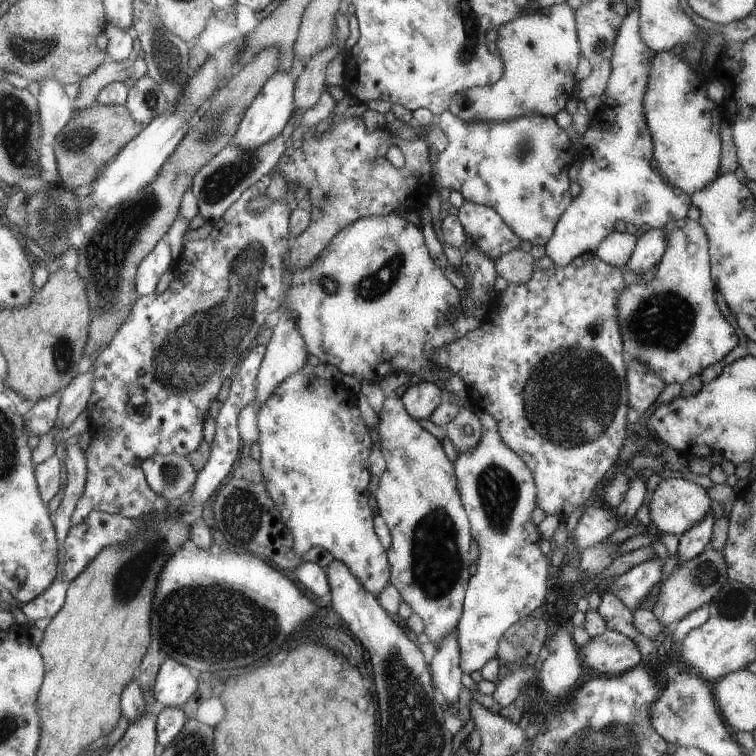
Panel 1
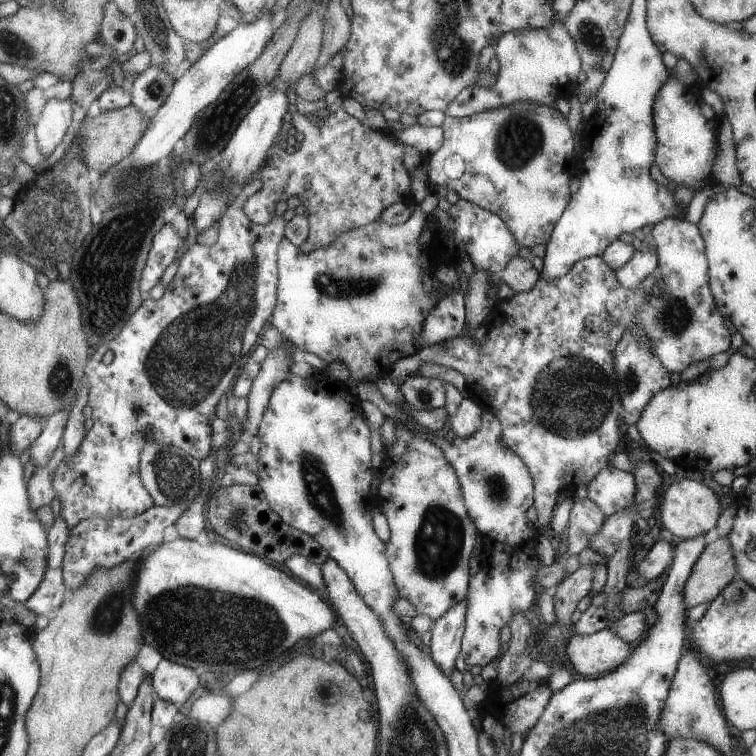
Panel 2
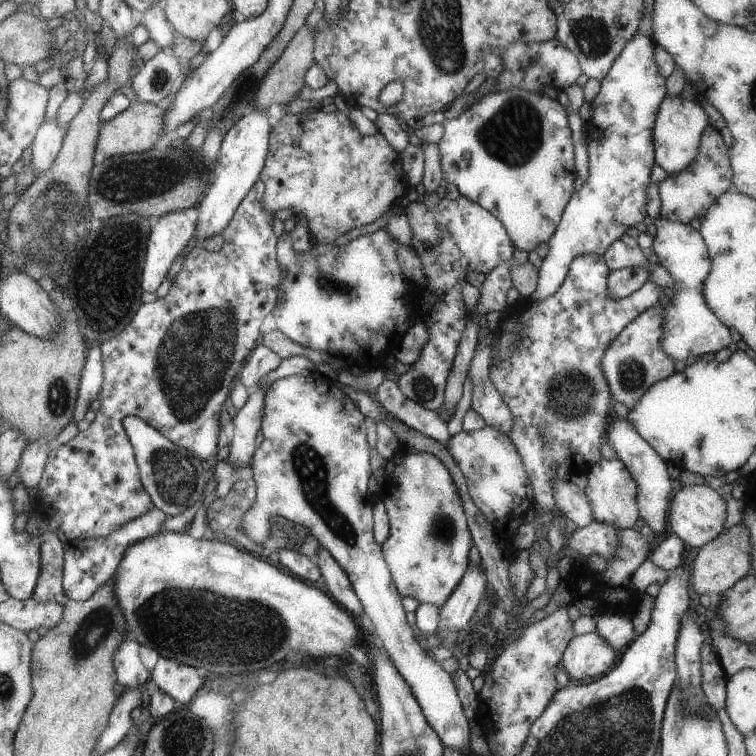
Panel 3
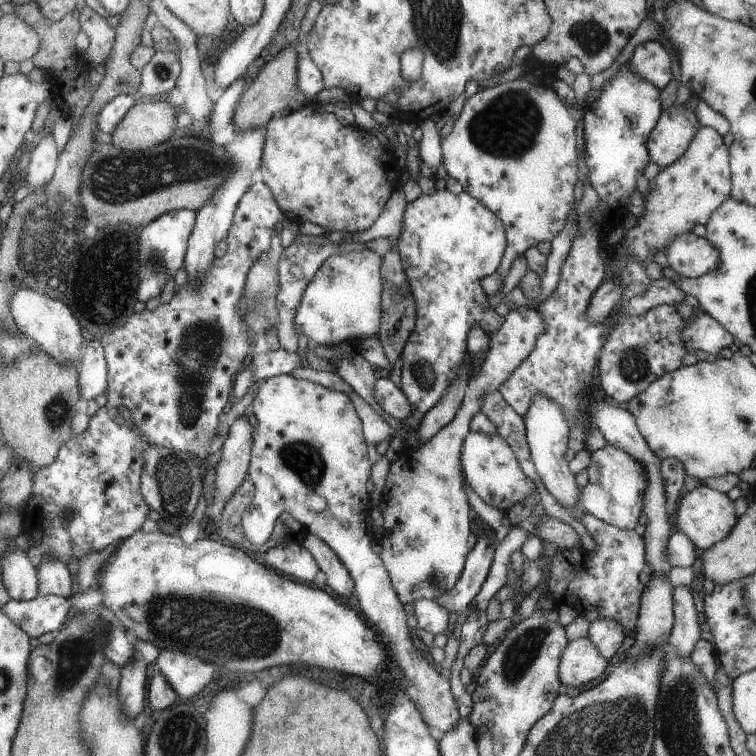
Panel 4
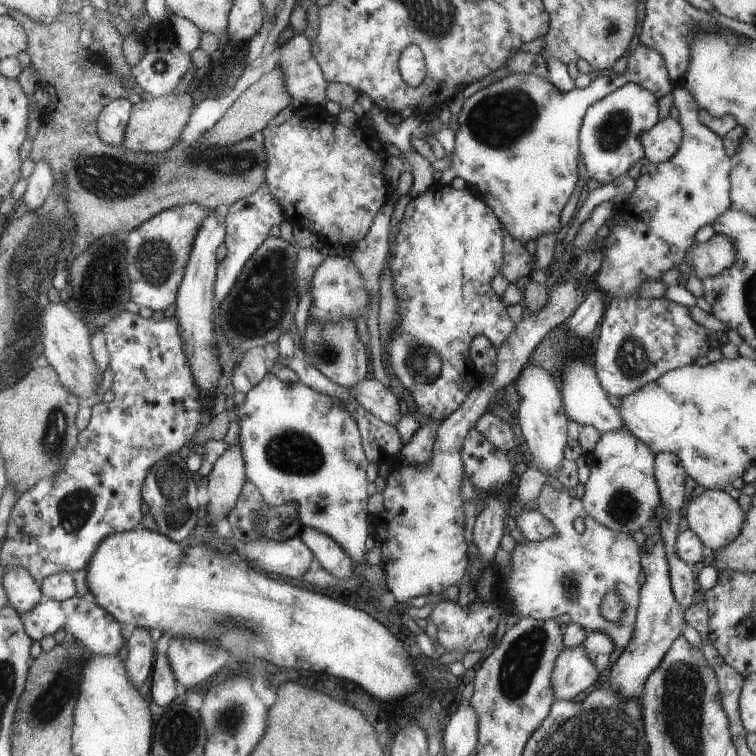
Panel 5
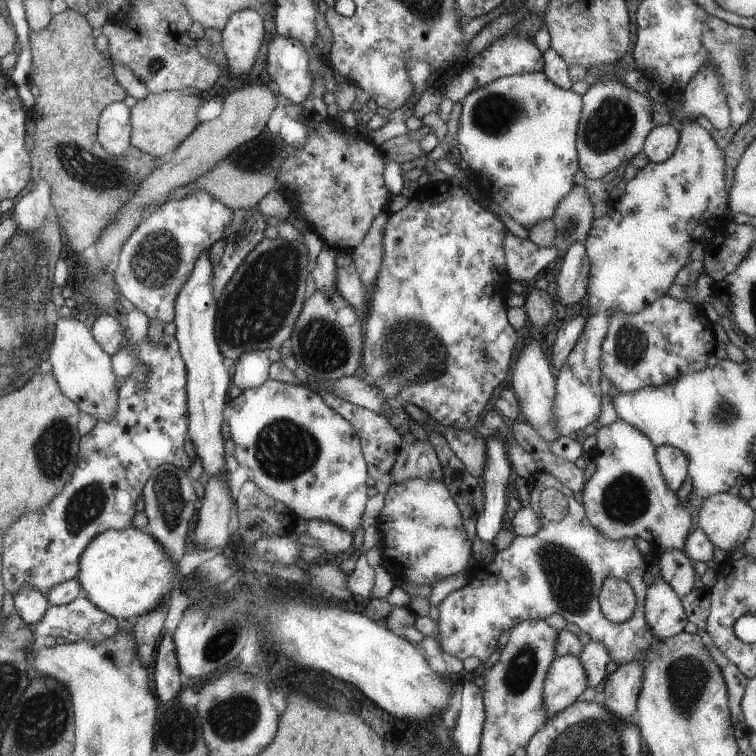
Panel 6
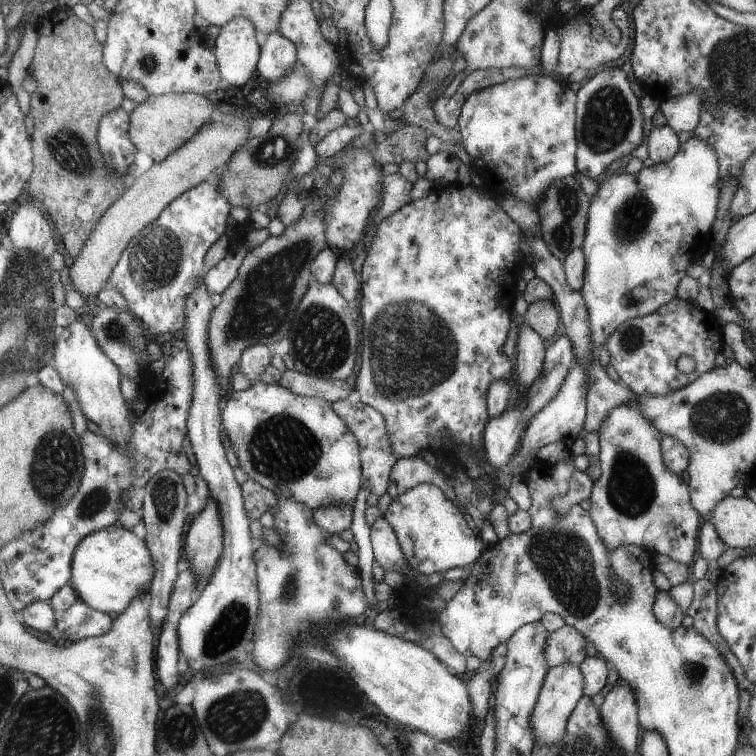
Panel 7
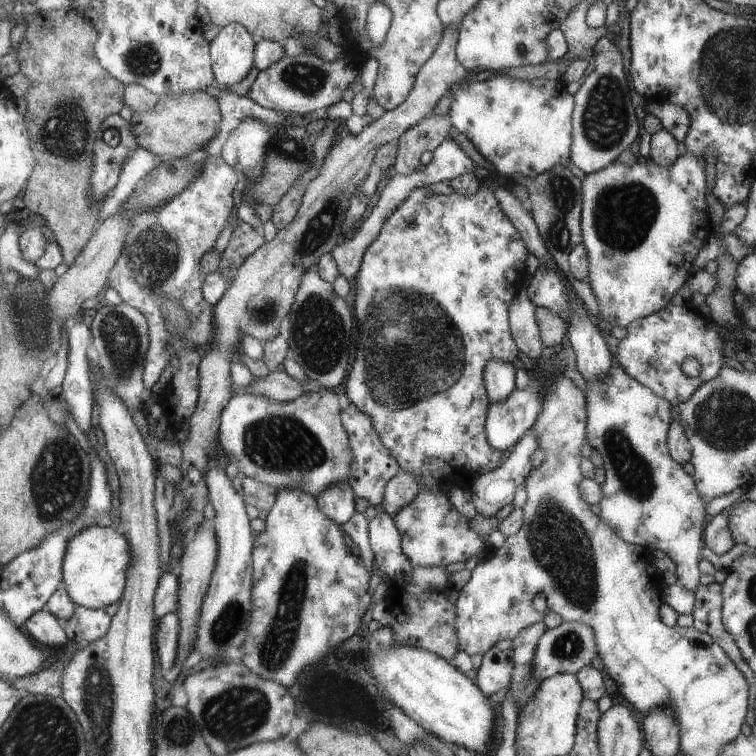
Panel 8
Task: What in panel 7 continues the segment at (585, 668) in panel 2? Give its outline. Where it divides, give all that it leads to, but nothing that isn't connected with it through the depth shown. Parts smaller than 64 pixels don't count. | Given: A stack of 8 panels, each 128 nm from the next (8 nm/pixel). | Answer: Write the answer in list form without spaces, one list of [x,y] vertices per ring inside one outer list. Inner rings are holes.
[[[564,663],[550,667],[545,675],[541,692],[539,692],[538,701],[534,705],[533,714],[530,716],[534,742],[543,745],[557,745],[566,735],[567,720],[570,719],[571,712],[577,707],[578,701],[584,694],[585,682],[578,666]]]

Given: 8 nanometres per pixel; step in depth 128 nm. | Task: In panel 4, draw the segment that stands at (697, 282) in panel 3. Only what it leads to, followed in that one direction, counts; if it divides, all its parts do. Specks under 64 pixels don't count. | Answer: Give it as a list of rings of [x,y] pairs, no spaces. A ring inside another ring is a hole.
[[[692,232],[676,236],[663,253],[669,268],[681,277],[700,277],[718,266],[718,249]],[[699,307],[694,310],[696,310],[696,318],[693,322],[688,322],[682,330],[682,340],[686,342],[687,350],[692,353],[701,350],[707,354],[717,354],[722,348],[733,348],[735,336],[731,336],[722,324]]]

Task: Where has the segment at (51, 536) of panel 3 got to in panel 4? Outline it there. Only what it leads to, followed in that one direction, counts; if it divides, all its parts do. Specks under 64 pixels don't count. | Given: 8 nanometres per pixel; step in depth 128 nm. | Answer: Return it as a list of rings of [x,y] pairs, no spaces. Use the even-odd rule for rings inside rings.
[[[59,559],[41,561],[37,568],[38,594],[71,598],[71,577]]]

